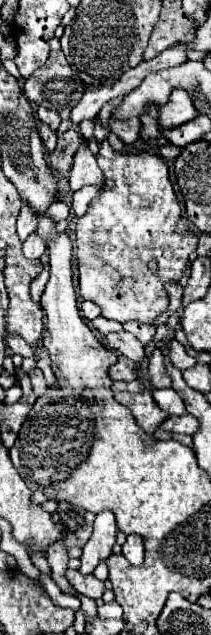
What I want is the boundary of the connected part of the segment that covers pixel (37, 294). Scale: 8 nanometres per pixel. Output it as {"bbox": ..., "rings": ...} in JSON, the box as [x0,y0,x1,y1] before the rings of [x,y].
{"bbox":[30,263,50,305],"rings":[[[47,263],[42,270],[42,273],[38,277],[36,277],[30,286],[30,294],[34,302],[40,305],[41,294],[43,294],[45,290],[45,285],[49,279],[50,267]]]}

